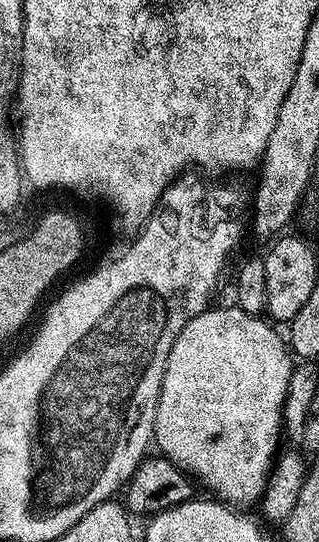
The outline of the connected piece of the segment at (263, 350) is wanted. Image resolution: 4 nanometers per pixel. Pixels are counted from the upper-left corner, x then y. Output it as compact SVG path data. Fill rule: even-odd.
M229 306L229 308L216 307L209 307L202 314L198 314L193 320L188 321L188 325L182 329L176 341L172 344L168 361L164 367L164 377L162 378L160 397L158 398L154 444L155 447L158 446L161 448L159 451L165 459L172 461L177 468L187 473L193 481L199 482L201 480L212 491L209 493L215 499L229 506L252 506L263 497L264 488L268 484L268 474L272 471L272 465L278 455L278 449L276 447L280 444L280 432L282 433L286 386L290 382L290 374L294 367L294 360L290 355L290 348L286 343L285 337L281 333L279 336L271 328L273 325L267 319L246 314L243 310L235 306Z

